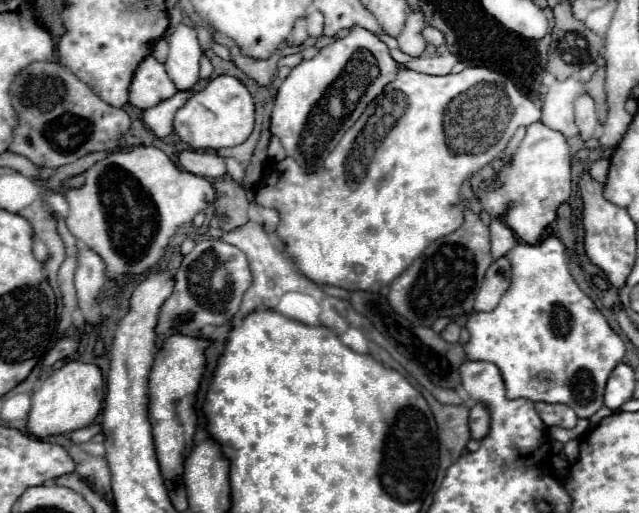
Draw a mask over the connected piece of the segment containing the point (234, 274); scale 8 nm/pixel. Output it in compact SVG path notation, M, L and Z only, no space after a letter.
M204 239L198 241L196 247L184 257L180 271L176 273L176 287L168 303L164 303L160 311L160 323L158 323L158 341L156 345L162 343L164 335L172 333L174 319L180 317L186 311L194 313L194 319L182 327L182 331L200 331L206 325L226 325L232 321L232 317L238 313L240 303L248 287L252 285L252 271L246 255L220 239Z

